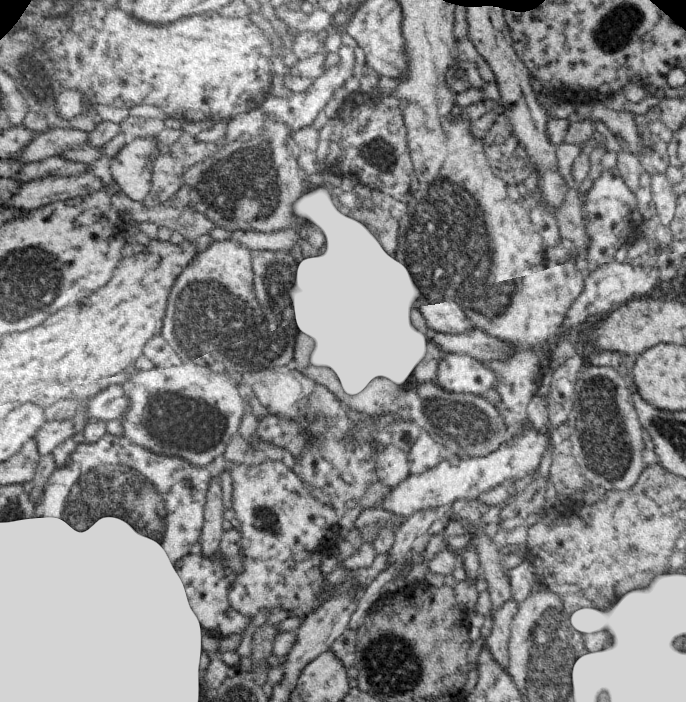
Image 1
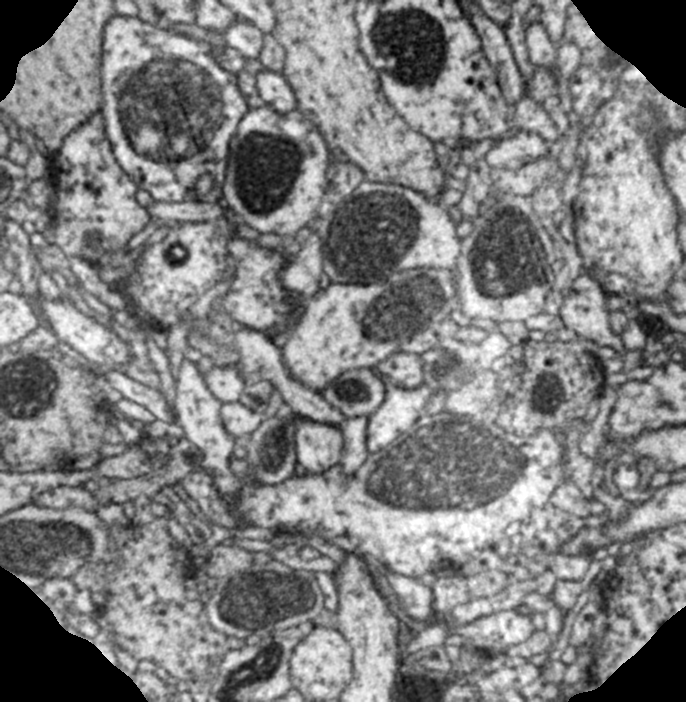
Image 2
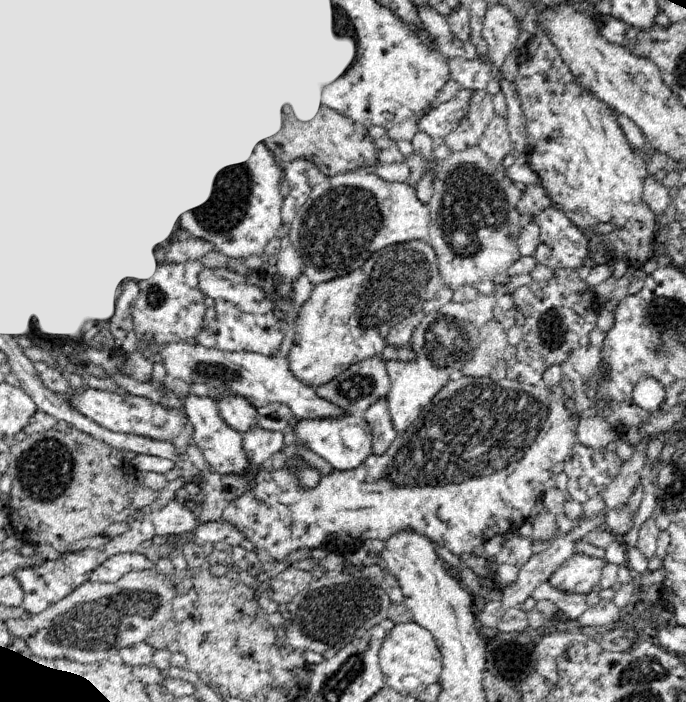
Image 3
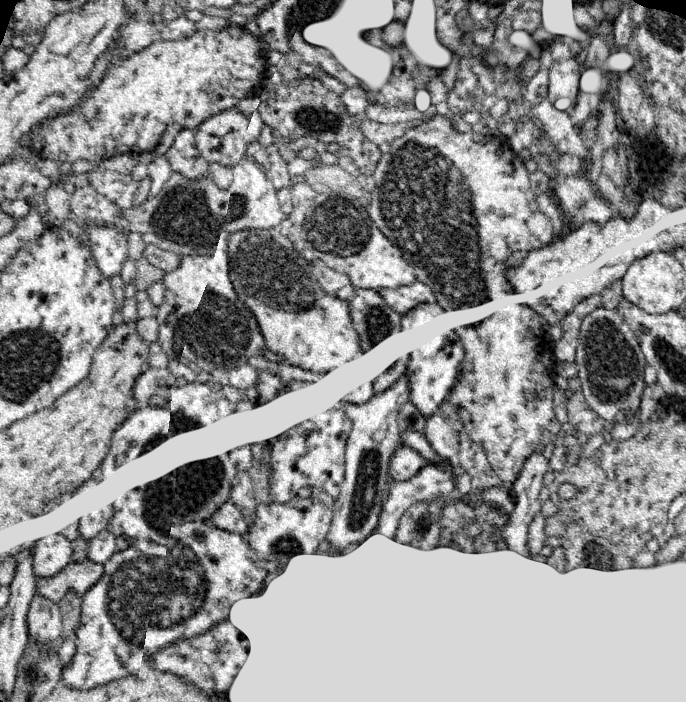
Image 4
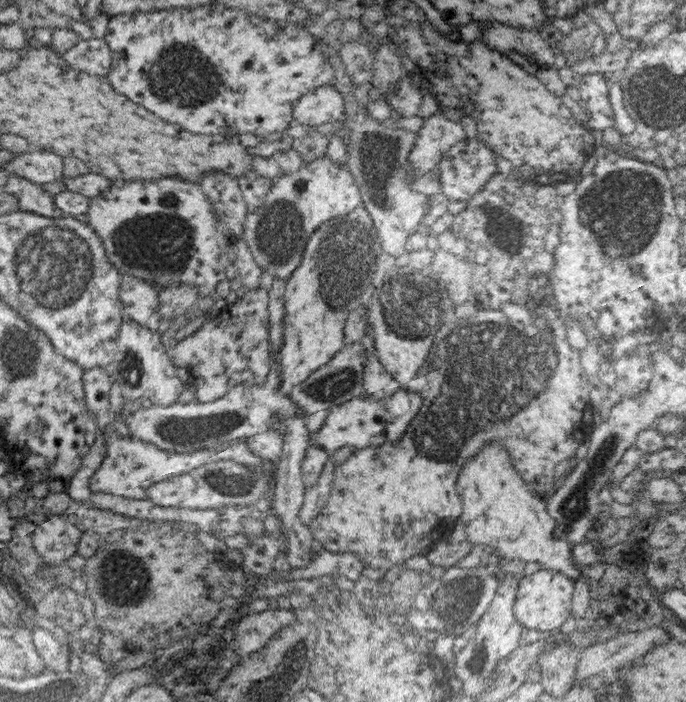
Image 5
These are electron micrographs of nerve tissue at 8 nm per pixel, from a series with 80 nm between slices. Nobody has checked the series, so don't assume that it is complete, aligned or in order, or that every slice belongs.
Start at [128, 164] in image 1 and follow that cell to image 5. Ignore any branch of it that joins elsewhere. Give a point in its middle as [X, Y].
[322, 106]

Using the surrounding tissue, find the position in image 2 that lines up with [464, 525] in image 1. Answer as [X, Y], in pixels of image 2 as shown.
[167, 460]

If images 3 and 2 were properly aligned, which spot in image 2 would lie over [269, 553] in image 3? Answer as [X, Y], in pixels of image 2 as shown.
[216, 525]

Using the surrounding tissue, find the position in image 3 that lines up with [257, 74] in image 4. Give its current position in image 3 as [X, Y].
[616, 265]

